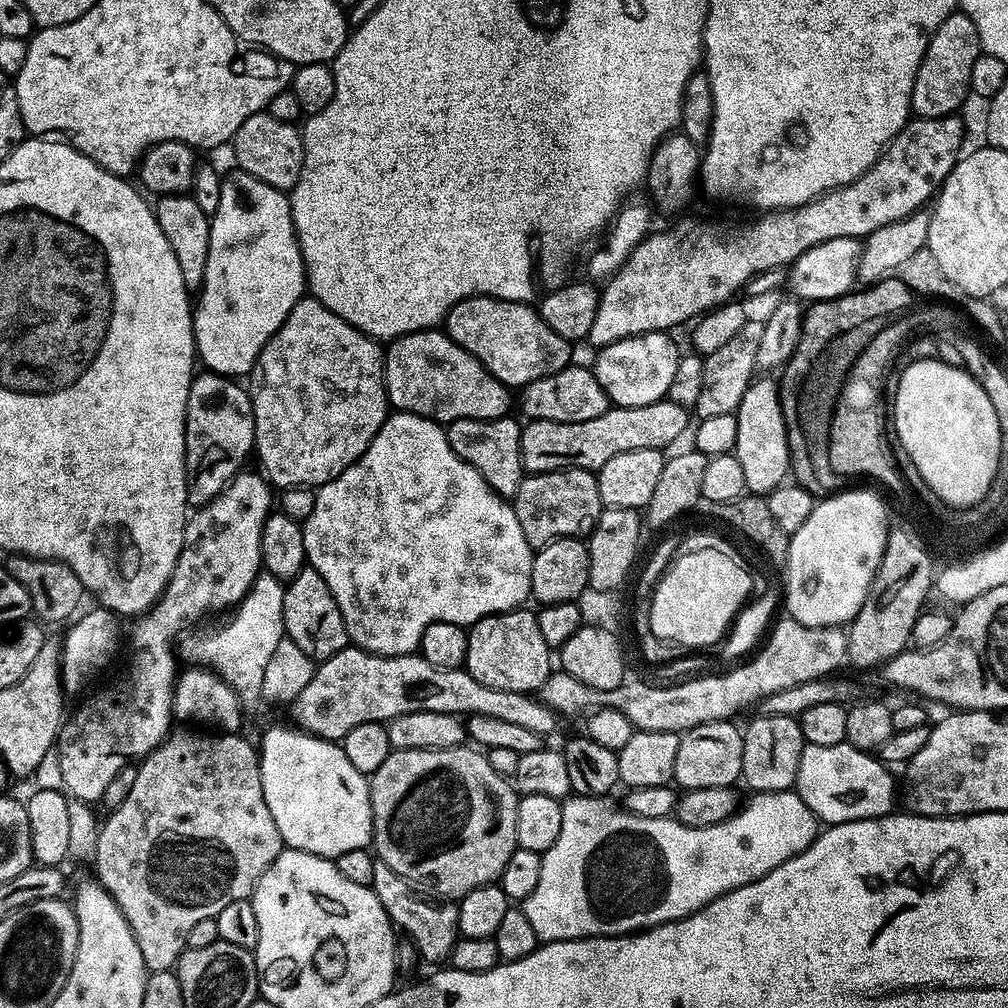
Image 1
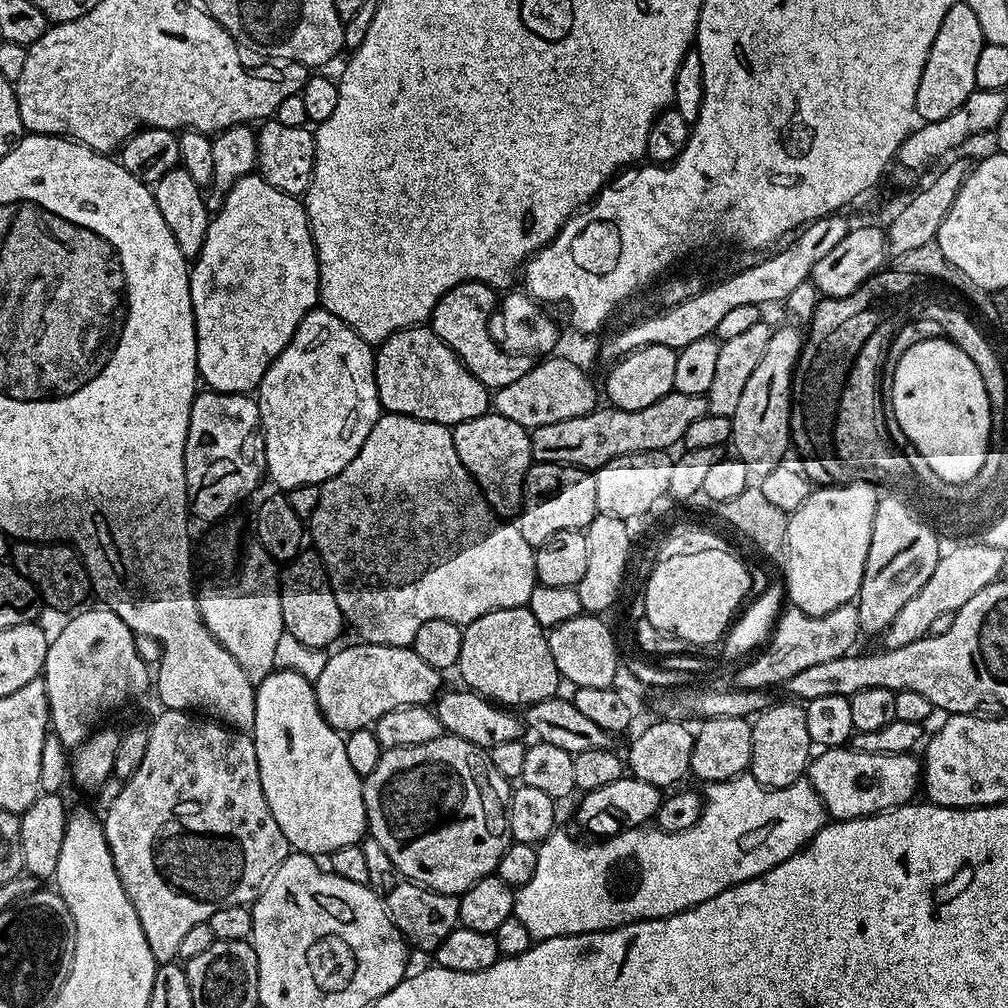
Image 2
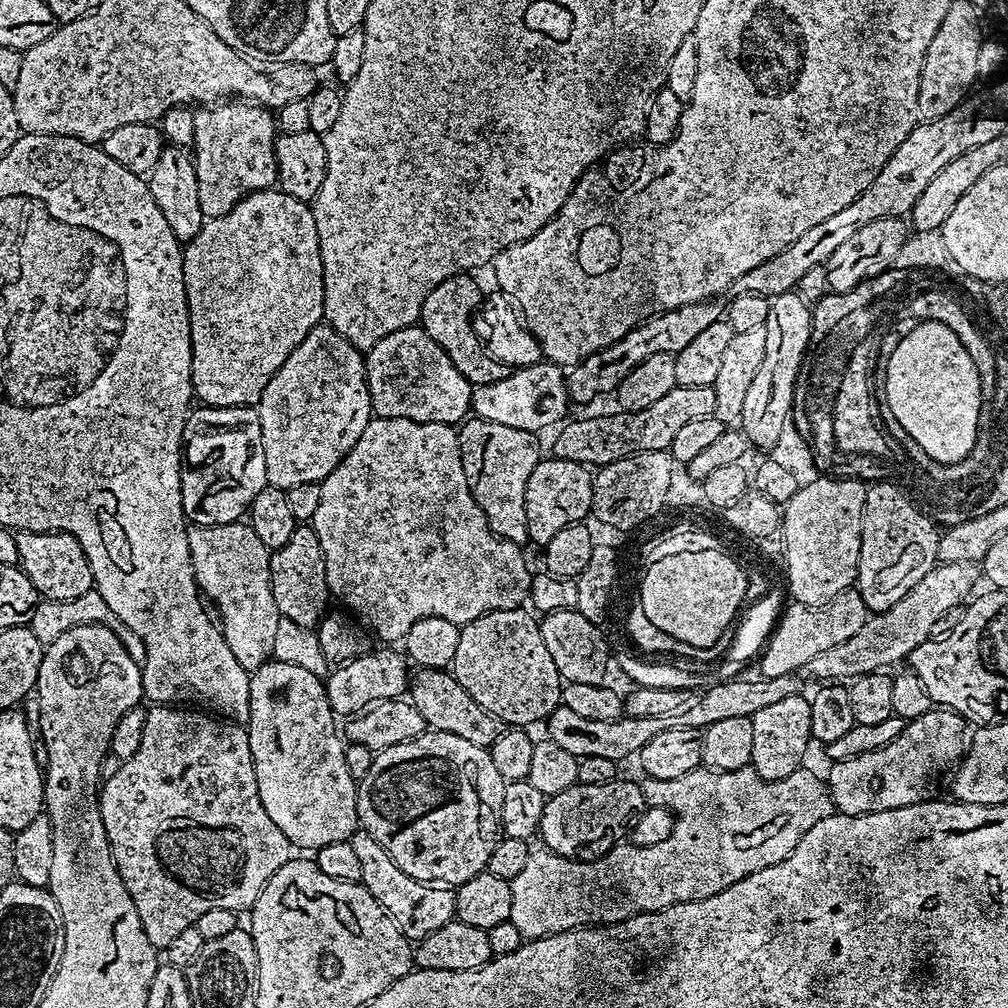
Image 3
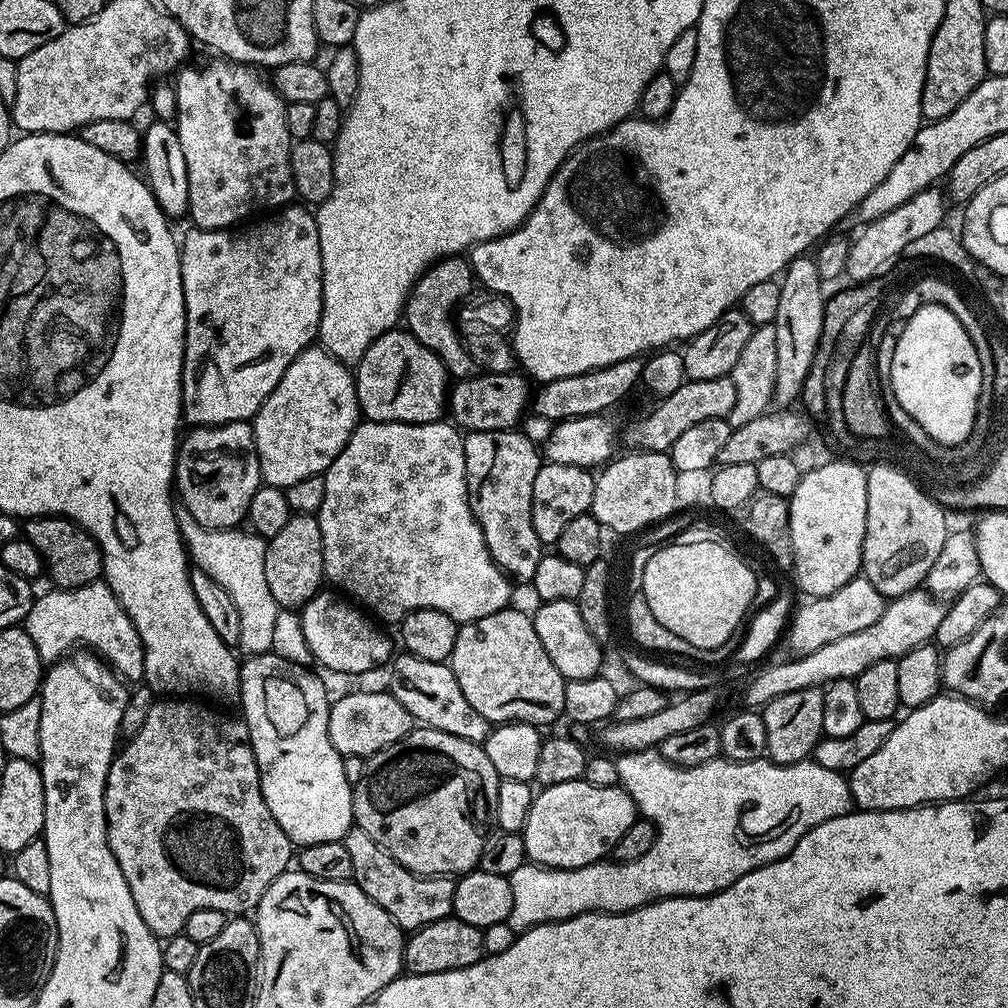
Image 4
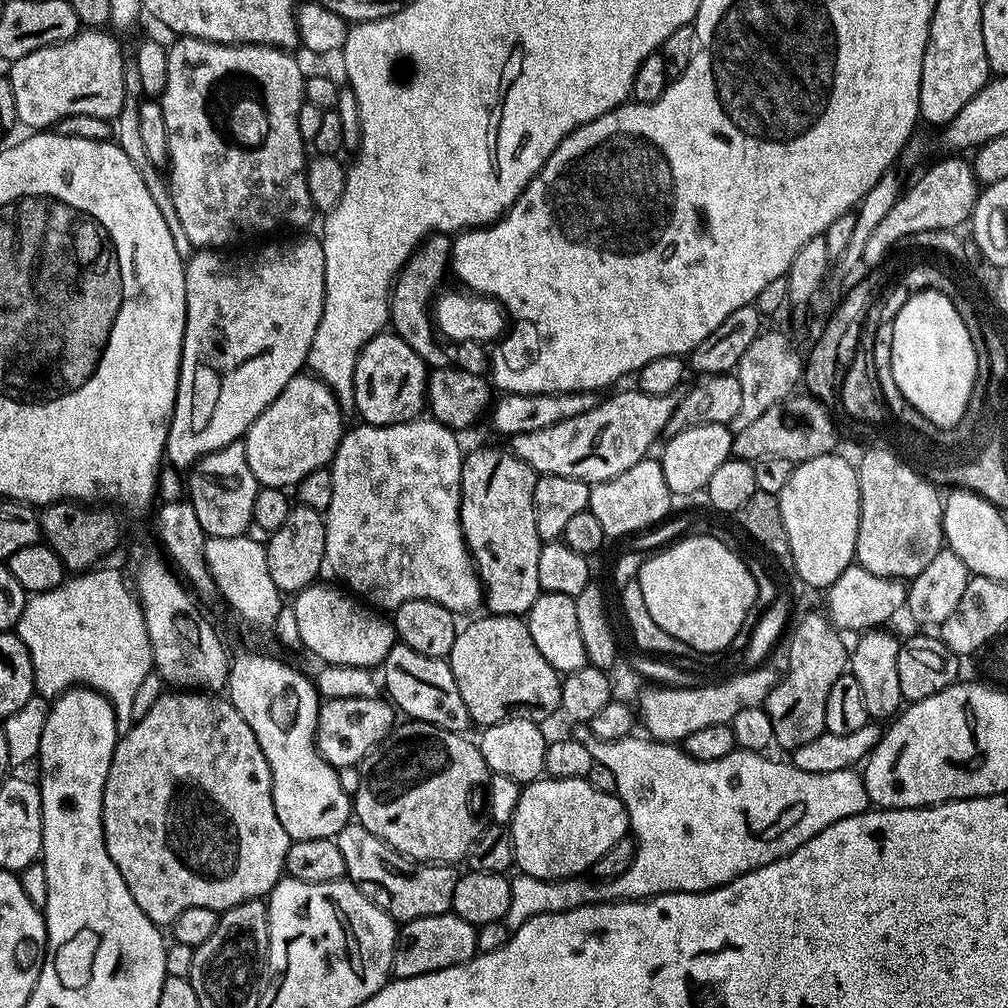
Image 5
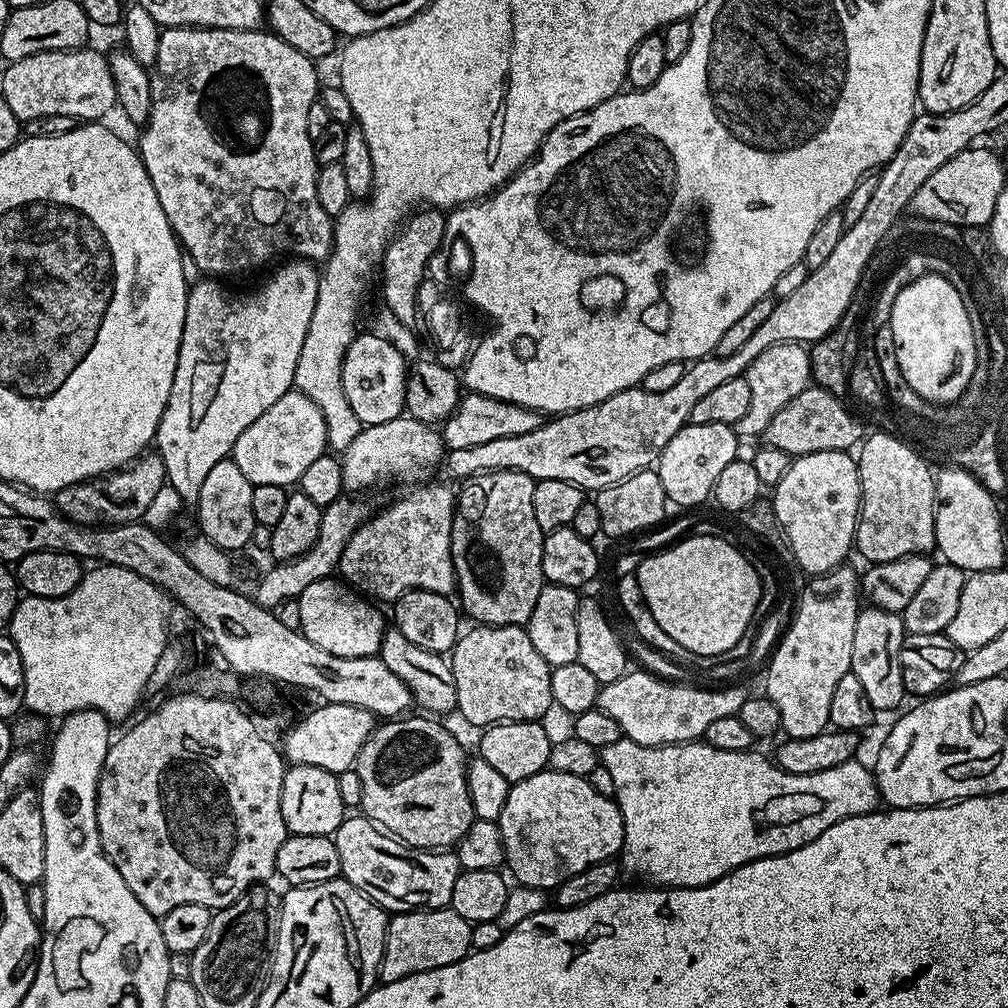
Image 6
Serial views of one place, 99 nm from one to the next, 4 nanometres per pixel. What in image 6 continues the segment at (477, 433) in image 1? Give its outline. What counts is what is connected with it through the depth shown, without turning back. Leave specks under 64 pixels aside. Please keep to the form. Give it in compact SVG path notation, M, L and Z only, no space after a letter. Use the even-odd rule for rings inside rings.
M510 470L480 472L459 485L456 513L452 515L450 550L456 571L456 592L460 596L459 607L463 615L477 625L524 626L530 614L534 614L534 602L538 602L538 594L546 583L542 574L542 546L546 534L534 518L535 485L536 481L526 474Z

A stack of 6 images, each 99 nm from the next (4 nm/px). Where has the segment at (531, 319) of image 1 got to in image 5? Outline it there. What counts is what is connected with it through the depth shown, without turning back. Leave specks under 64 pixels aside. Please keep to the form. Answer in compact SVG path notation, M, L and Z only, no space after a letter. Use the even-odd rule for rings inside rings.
M448 234L428 236L412 251L412 257L400 267L400 272L392 284L392 296L388 299L388 319L391 331L396 333L418 358L422 358L429 369L447 368L450 364L450 352L434 327L434 316L430 309L434 297L441 291L440 283L444 275L449 275L452 262L453 237Z

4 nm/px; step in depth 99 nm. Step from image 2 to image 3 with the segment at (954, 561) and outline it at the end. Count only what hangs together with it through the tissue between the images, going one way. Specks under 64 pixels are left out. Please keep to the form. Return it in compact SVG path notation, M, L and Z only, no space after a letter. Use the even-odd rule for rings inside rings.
M937 563L930 574L926 574L926 578L922 578L922 582L918 582L909 592L902 594L902 598L898 598L890 610L869 615L868 620L858 629L858 634L810 658L807 675L820 680L816 682L851 682L862 674L891 669L891 664L899 660L900 663L907 661L910 653L922 646L922 642L933 639L934 622L938 622L946 610L961 607L973 595L972 587L981 576L981 569L975 563Z

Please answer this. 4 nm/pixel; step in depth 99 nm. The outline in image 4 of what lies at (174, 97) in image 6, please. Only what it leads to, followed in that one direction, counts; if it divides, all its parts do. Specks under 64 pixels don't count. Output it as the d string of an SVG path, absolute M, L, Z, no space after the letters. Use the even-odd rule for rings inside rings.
M216 58L216 61L213 64L204 64L201 68L188 68L189 66L184 66L175 73L174 76L174 87L177 94L177 114L174 121L174 127L176 133L178 134L178 142L182 142L182 154L186 158L186 178L190 178L190 202L188 203L188 216L190 220L193 220L191 223L198 228L205 228L206 230L218 230L219 228L231 229L233 226L239 225L236 224L239 220L244 220L247 216L252 216L255 212L264 212L267 208L272 208L271 210L283 210L293 203L297 199L296 187L294 186L294 178L292 177L292 171L290 170L290 154L292 153L293 138L290 134L290 130L286 130L286 101L280 97L279 92L276 91L275 87L271 83L268 84L259 76L261 73L257 71L255 67L246 65L246 64L237 64L235 62L229 62L223 58Z

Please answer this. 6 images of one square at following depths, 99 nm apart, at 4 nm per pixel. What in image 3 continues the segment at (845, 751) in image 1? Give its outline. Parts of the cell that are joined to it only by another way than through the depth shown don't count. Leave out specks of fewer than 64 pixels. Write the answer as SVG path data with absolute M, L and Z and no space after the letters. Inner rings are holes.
M939 706L933 707L931 712L922 714L922 718L914 718L905 723L902 734L898 734L898 738L894 738L894 742L890 742L886 746L882 746L882 750L870 750L870 754L858 754L858 758L846 758L845 760L835 761L831 765L828 776L826 775L826 783L828 785L828 793L832 796L832 802L837 813L846 816L865 816L871 812L881 812L882 810L898 810L902 806L910 806L911 804L918 804L922 800L927 800L933 795L932 787L936 784L936 779L951 766L955 765L957 761L965 755L966 752L966 732L964 736L964 724L966 725L965 717L958 715L947 708Z

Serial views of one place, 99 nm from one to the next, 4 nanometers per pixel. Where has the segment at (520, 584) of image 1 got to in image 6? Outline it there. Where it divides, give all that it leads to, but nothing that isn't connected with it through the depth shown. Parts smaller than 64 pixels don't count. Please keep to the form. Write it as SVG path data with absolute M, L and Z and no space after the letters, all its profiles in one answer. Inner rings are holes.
M407 414L394 418L390 422L381 424L369 424L361 427L358 438L342 452L342 474L344 475L344 487L348 490L364 490L360 488L372 488L387 478L388 472L392 476L404 476L415 468L428 468L431 464L439 465L446 451L442 443L442 436L431 424L423 424ZM424 484L421 488L398 497L389 508L384 508L381 512L379 509L372 519L357 530L350 542L346 542L340 559L339 575L357 592L377 601L395 602L402 594L415 588L451 597L456 592L456 571L450 550L450 530L452 515L456 513L456 496L453 489L451 492L447 488L449 485L444 484Z

